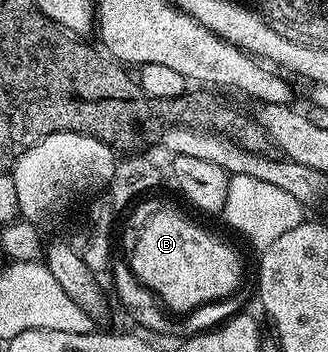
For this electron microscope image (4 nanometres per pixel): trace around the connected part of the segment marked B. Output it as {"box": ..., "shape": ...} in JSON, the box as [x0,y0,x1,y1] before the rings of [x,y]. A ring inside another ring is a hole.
{"box":[130,207,240,315],"shape":[[[161,207],[154,215],[150,215],[146,227],[138,235],[138,243],[130,250],[130,266],[138,281],[146,286],[165,310],[173,314],[187,315],[193,309],[214,301],[230,297],[240,288],[240,257],[220,237],[215,237],[208,229],[195,225],[188,217],[168,207]]]}

